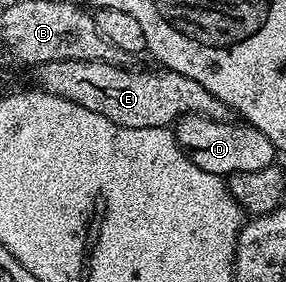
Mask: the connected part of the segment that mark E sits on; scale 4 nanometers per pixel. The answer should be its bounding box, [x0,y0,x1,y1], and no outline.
[37,60,232,128]

